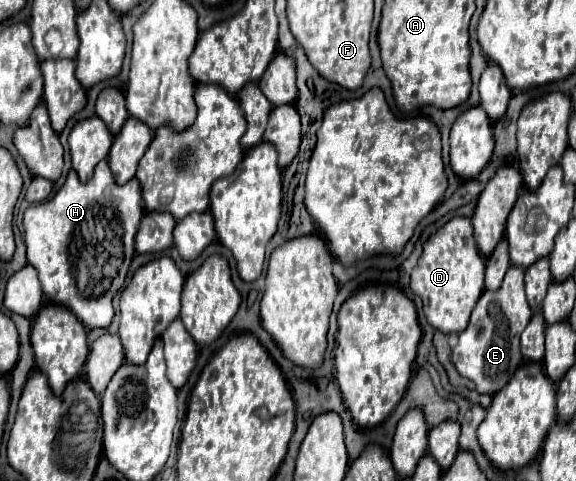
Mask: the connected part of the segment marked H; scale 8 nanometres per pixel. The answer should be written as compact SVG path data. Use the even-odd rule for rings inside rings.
M106 159L96 165L94 177L88 183L82 183L76 171L70 169L66 183L50 201L32 205L24 213L26 257L28 263L38 269L44 295L56 303L70 307L70 311L74 311L74 315L78 315L78 319L88 329L108 327L112 323L112 299L126 281L126 273L134 257L134 235L138 231L142 213L142 189L138 179L130 179L126 185L118 185Z

